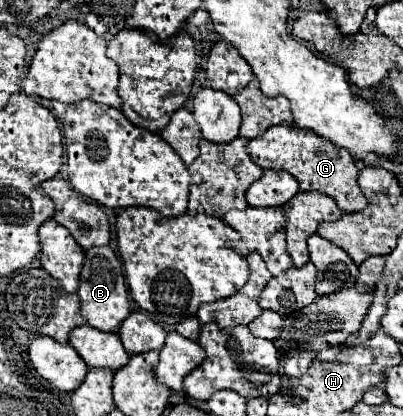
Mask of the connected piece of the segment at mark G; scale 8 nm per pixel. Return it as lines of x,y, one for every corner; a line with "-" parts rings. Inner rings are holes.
278,124
270,126
262,136
250,140
248,152
252,154
252,160
264,170
290,172
298,180
300,190
320,190
332,196
342,212
358,212
368,204
356,184
358,168
354,166
354,158
350,158
348,150
334,146
328,138
322,138
314,132
296,126

